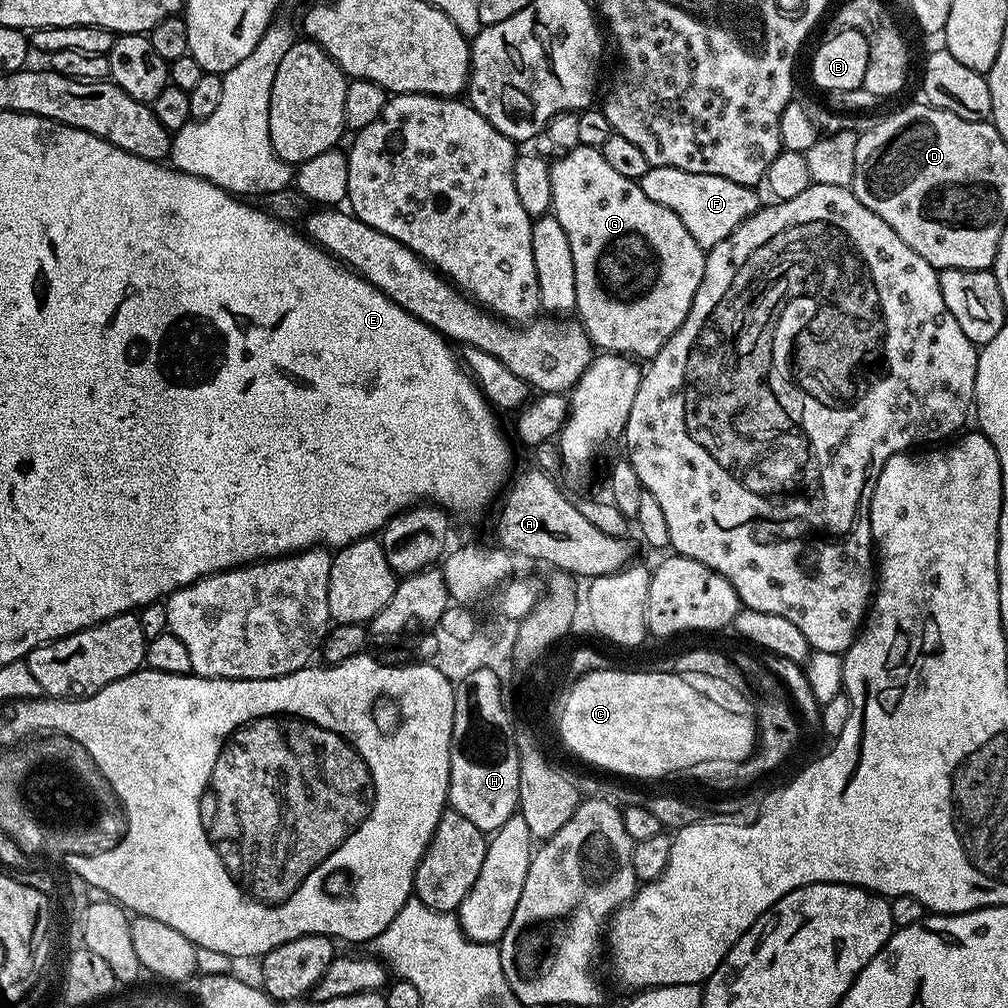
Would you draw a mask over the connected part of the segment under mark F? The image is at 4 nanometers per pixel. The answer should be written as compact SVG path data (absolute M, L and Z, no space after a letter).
M674 166L649 167L638 181L642 194L666 210L674 210L690 230L694 242L707 250L726 238L746 218L762 207L762 199L755 187L730 182L730 178L718 178L718 174L690 174L690 170L678 170Z

